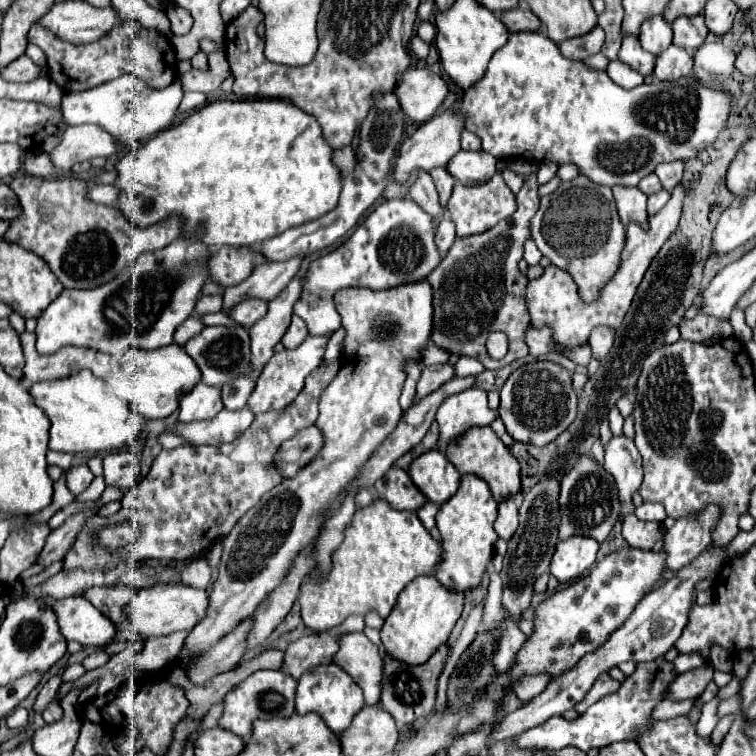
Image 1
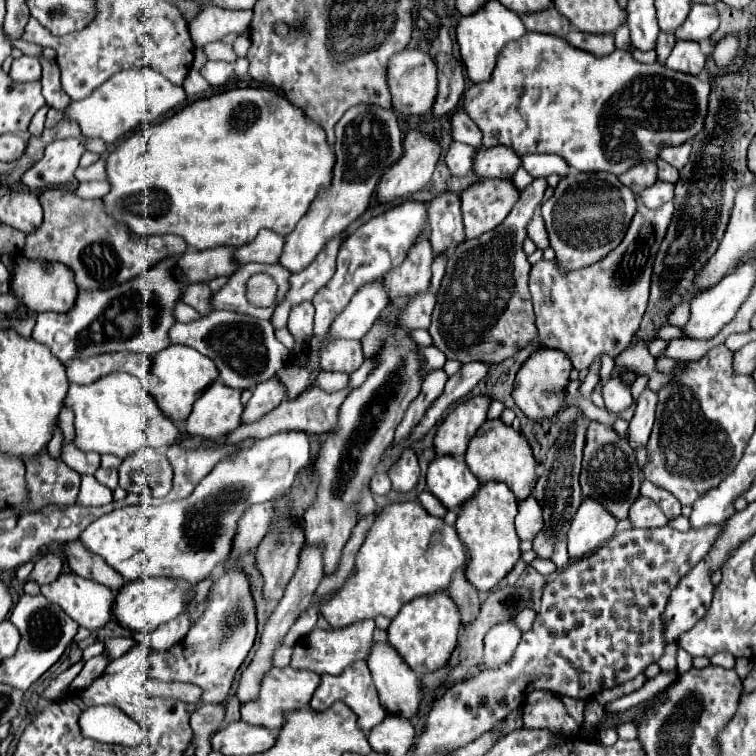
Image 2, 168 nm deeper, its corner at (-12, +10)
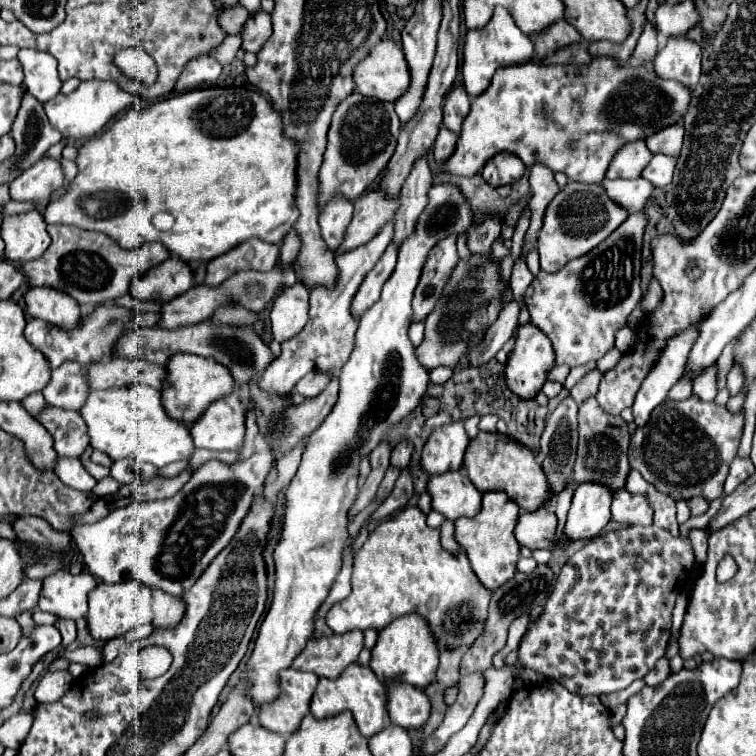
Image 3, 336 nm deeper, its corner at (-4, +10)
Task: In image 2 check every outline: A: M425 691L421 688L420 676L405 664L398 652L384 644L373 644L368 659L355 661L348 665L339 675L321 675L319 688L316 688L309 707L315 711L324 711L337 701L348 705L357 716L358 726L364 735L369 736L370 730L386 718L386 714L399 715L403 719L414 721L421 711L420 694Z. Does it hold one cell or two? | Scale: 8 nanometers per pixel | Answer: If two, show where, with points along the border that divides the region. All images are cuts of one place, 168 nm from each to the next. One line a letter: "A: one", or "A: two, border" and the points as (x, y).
A: two, border (365, 660), (378, 695), (379, 703), (387, 713)

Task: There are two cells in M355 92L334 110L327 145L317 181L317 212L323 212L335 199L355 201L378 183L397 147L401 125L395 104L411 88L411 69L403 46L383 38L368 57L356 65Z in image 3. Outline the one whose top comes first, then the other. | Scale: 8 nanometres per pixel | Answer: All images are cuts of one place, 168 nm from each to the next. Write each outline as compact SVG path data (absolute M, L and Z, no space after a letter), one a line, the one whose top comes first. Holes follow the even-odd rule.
M385 37L379 41L379 44L372 47L368 57L356 65L353 76L355 77L355 92L377 101L396 104L396 101L405 96L411 88L411 69L403 46L395 43L392 38Z
M354 92L334 110L317 181L317 212L335 199L355 201L378 183L397 147L401 121L395 104Z

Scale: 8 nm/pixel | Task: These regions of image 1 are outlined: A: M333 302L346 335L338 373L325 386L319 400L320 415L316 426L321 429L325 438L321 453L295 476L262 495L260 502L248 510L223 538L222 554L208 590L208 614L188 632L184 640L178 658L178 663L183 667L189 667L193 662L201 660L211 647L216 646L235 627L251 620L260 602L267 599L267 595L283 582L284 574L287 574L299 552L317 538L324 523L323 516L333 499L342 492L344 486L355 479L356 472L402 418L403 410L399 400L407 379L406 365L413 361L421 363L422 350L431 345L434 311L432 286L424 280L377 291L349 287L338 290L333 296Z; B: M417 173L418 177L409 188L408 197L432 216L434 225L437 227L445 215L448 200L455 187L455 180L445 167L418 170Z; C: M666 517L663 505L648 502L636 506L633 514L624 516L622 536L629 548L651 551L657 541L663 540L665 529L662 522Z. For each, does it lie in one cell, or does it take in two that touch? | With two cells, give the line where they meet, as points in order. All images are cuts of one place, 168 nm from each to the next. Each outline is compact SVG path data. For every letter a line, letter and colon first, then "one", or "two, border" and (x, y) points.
A: one
B: two, border (429, 170), (438, 201), (445, 209)
C: two, border (633, 514), (642, 520), (655, 521), (661, 524)

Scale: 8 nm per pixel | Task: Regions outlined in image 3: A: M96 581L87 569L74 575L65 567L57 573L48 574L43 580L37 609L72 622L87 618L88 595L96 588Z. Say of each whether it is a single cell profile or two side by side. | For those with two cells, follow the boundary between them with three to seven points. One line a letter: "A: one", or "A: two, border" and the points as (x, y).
A: one

